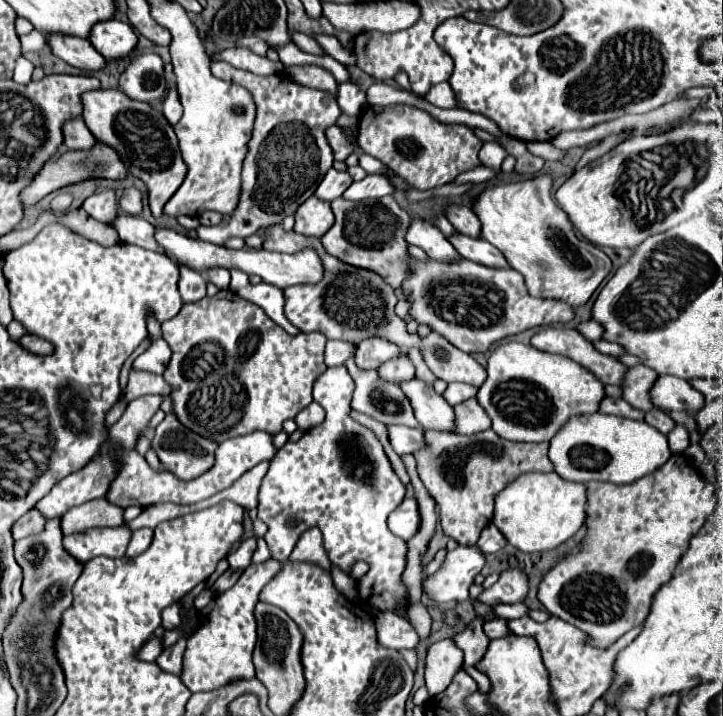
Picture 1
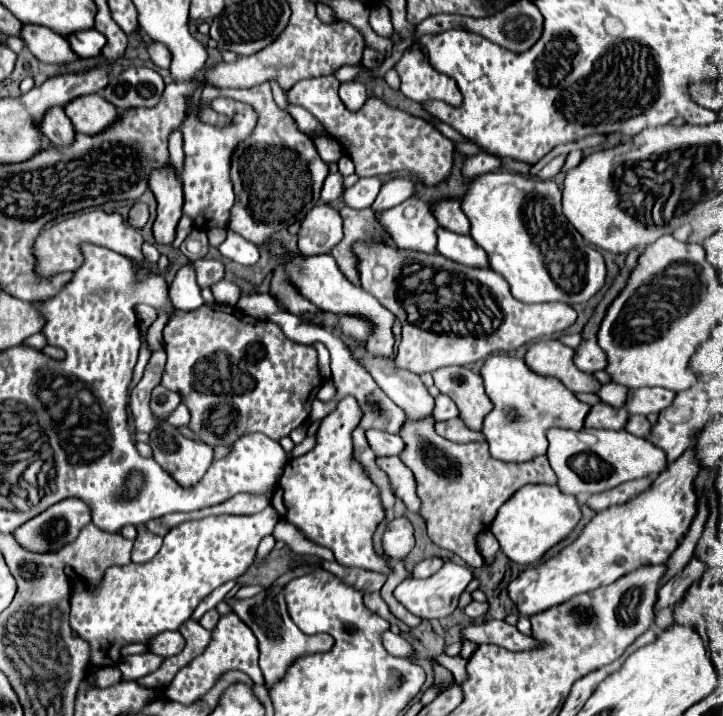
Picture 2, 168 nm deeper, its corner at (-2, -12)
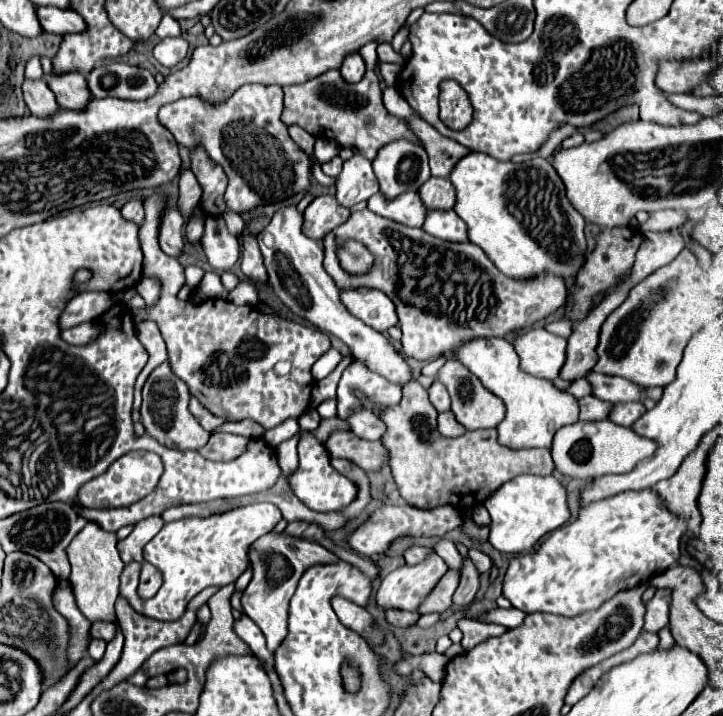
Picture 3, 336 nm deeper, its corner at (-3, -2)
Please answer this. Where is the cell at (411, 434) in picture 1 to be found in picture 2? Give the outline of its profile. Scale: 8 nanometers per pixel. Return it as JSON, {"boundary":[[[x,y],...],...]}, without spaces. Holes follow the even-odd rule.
{"boundary":[[[367,430],[367,440],[377,456],[399,456],[403,452],[403,438],[399,434]]]}

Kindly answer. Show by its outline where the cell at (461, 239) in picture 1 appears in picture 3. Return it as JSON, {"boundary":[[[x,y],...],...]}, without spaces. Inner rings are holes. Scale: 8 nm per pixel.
{"boundary":[[[428,210],[424,220],[424,232],[448,242],[468,240],[466,226],[454,210]]]}

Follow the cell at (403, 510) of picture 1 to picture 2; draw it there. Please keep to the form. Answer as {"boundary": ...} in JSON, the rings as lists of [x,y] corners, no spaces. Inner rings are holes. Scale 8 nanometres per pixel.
{"boundary":[[[401,516],[395,518],[387,524],[387,530],[383,534],[383,550],[391,560],[401,560],[411,552],[415,546],[415,536],[413,536],[413,526],[411,522]]]}

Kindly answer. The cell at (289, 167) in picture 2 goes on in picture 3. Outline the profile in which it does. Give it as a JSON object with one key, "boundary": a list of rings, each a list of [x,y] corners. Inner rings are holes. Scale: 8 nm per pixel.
{"boundary":[[[248,84],[238,88],[224,104],[212,106],[198,98],[186,98],[160,108],[158,120],[166,126],[174,140],[188,148],[204,148],[212,162],[220,164],[228,176],[228,190],[226,190],[226,204],[234,212],[246,212],[260,204],[270,204],[278,200],[286,200],[300,190],[308,190],[310,184],[310,156],[304,154],[288,136],[288,128],[280,120],[282,114],[282,88],[280,86],[262,86],[262,84]]]}

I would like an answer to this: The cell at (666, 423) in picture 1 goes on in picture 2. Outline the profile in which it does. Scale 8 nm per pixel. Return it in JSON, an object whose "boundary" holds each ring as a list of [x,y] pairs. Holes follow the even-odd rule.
{"boundary":[[[631,416],[629,422],[627,422],[627,432],[635,434],[635,436],[641,436],[641,438],[647,438],[649,432],[651,432],[651,422],[645,418],[645,416]]]}

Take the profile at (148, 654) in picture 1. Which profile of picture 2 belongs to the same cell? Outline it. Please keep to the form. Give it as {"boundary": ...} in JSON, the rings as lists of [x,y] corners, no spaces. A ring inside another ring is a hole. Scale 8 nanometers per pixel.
{"boundary":[[[107,666],[107,668],[99,668],[99,670],[95,672],[93,682],[95,682],[97,686],[105,688],[105,686],[111,686],[111,684],[121,682],[121,678],[123,678],[123,674],[121,674],[119,668],[115,668],[115,666]]]}

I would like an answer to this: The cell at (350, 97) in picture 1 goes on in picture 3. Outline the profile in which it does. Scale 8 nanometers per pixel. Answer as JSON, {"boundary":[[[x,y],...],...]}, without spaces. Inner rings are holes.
{"boundary":[[[360,52],[356,54],[348,54],[348,58],[344,58],[342,66],[340,66],[340,74],[346,82],[354,84],[360,82],[360,78],[364,76],[364,60],[360,56]]]}

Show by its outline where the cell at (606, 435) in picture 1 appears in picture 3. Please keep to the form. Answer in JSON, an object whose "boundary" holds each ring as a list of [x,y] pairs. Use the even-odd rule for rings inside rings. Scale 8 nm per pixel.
{"boundary":[[[610,420],[576,422],[556,432],[552,444],[552,460],[556,468],[570,478],[594,480],[604,474],[630,472],[640,460],[648,458],[654,450],[656,450],[656,442],[642,438],[624,426],[616,426]]]}

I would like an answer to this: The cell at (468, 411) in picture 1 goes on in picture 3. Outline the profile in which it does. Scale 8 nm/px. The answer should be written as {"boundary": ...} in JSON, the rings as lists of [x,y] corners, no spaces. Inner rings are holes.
{"boundary":[[[448,410],[448,412],[442,412],[438,414],[438,432],[446,438],[456,438],[460,434],[464,434],[464,426],[460,426],[454,418],[454,414]]]}

